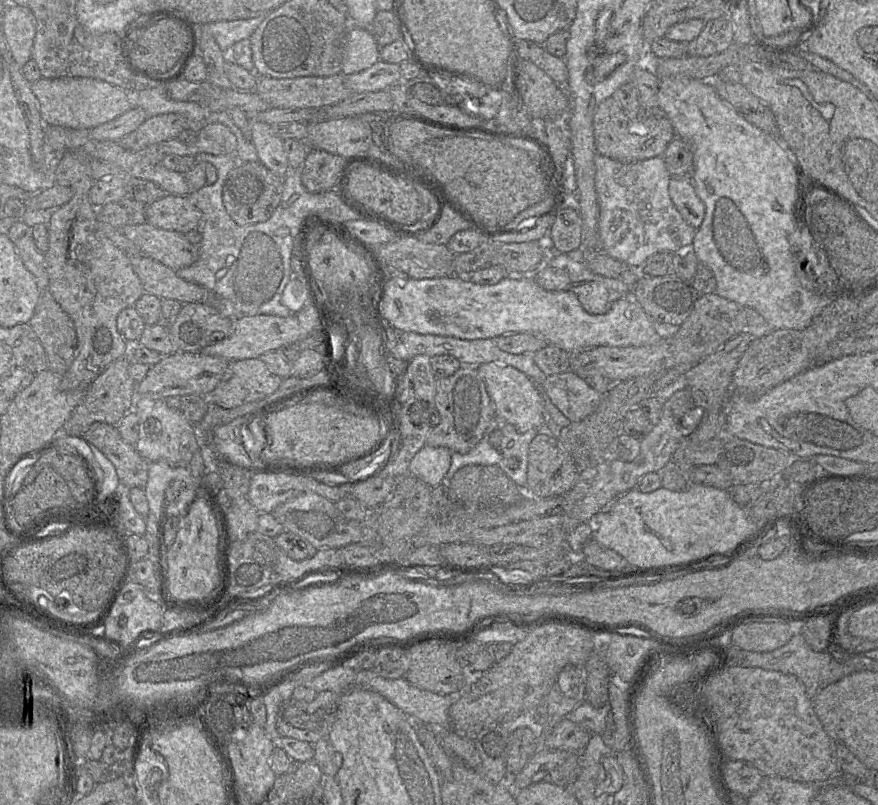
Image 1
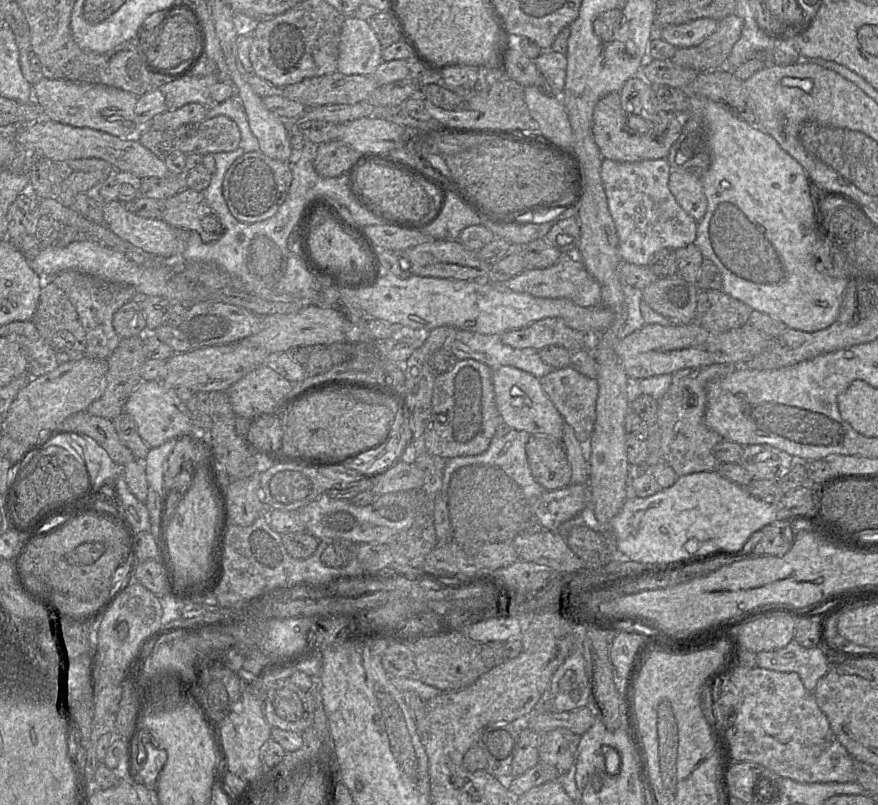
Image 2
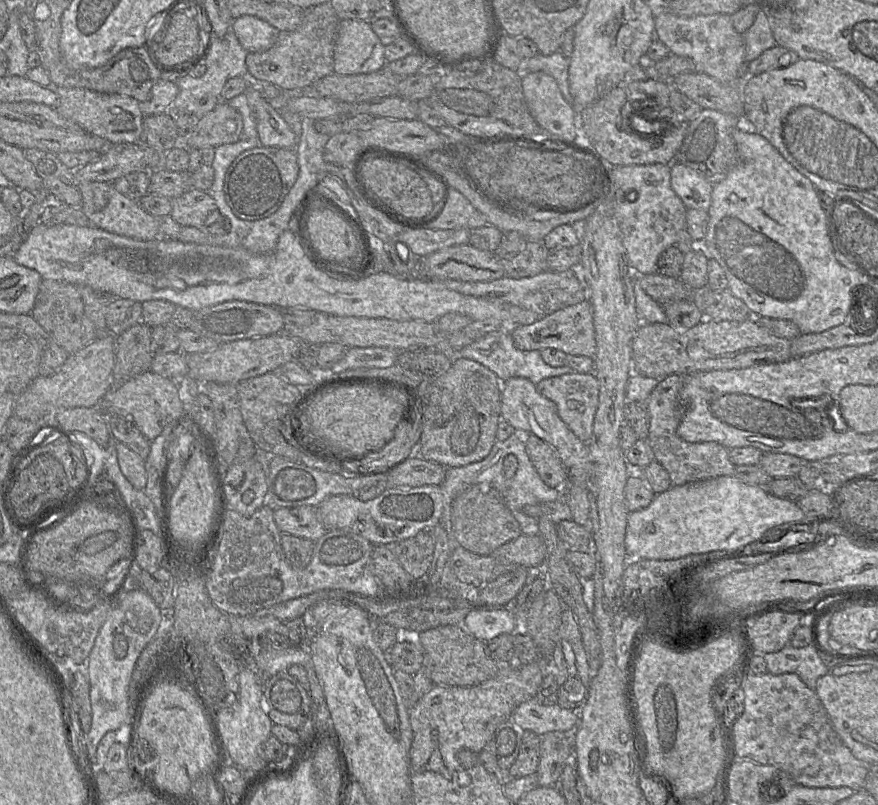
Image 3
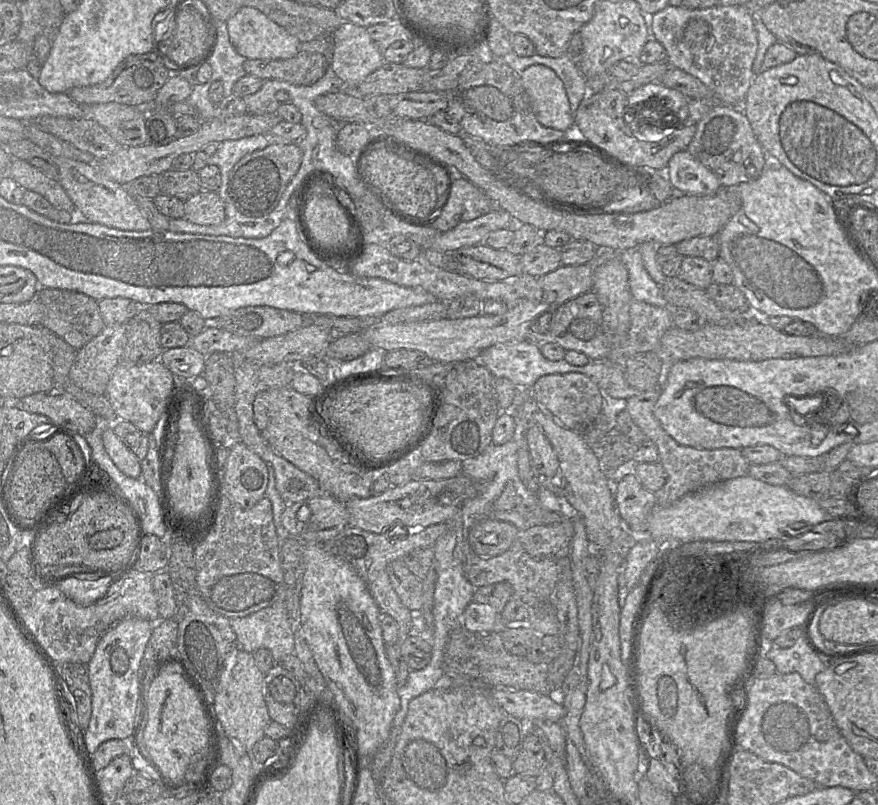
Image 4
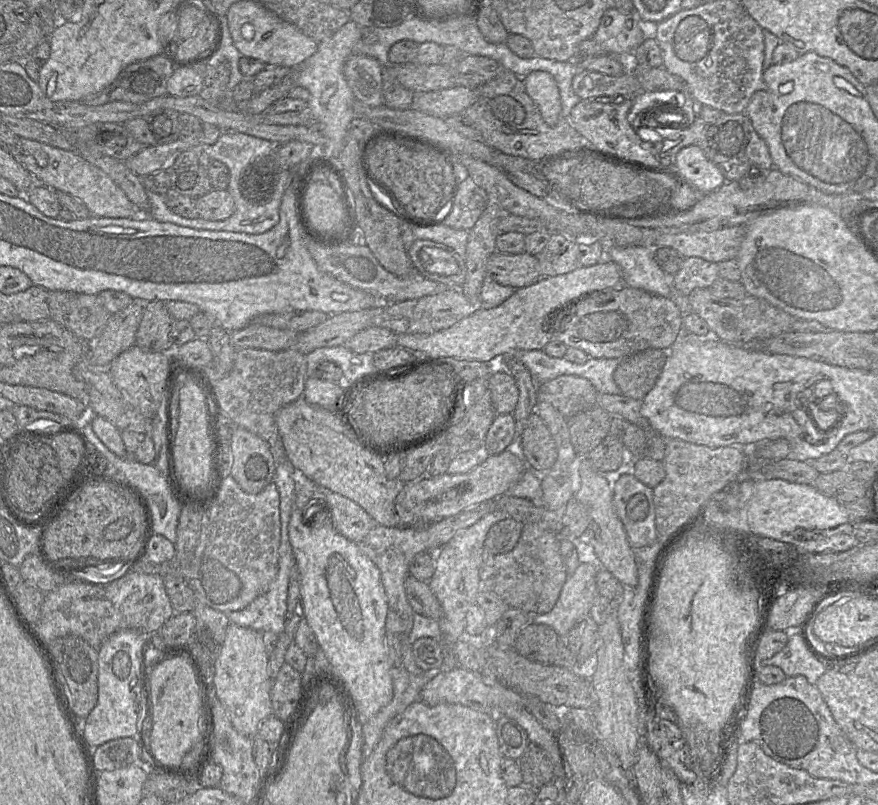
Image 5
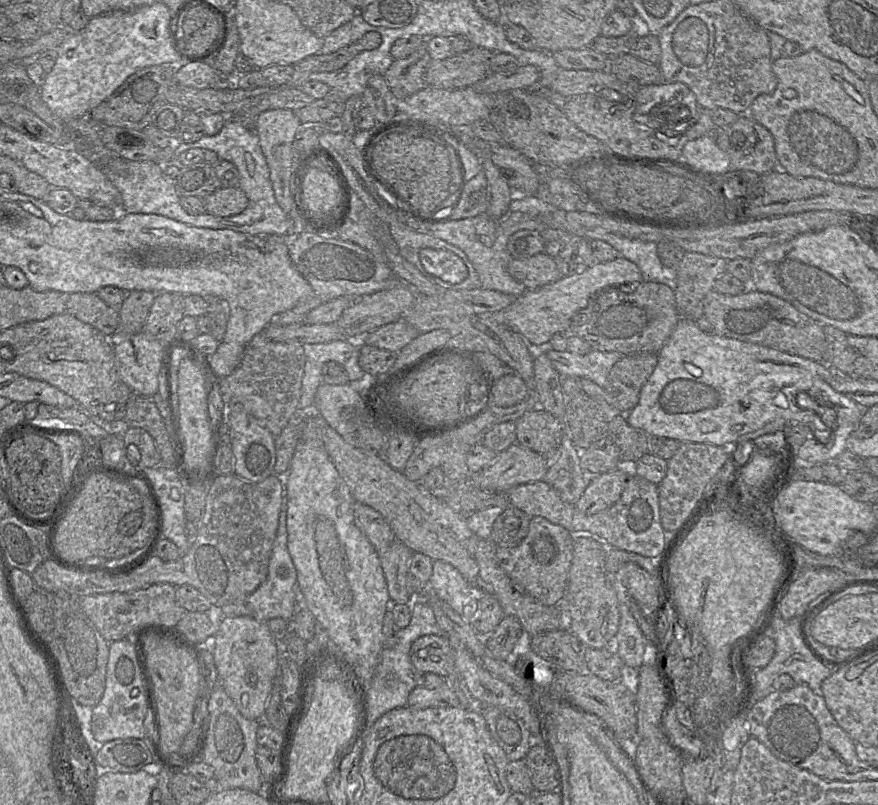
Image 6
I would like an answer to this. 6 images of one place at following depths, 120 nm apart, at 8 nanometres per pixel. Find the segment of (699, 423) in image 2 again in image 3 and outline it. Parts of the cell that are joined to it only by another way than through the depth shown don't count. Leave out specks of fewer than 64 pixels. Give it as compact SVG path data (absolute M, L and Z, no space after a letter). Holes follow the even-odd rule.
M672 374L660 379L646 400L650 416L647 440L654 452L655 461L660 463L669 473L671 486L681 486L688 482L706 480L718 476L730 476L736 466L731 462L729 450L716 442L691 443L677 434L681 420L681 404L679 399L685 376Z

